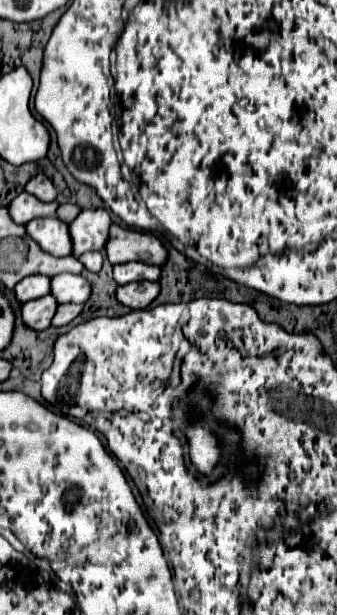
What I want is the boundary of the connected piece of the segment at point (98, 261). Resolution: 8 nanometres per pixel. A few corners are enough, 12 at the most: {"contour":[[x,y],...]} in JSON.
{"contour":[[103,252],[81,254],[89,272],[99,272]]}

